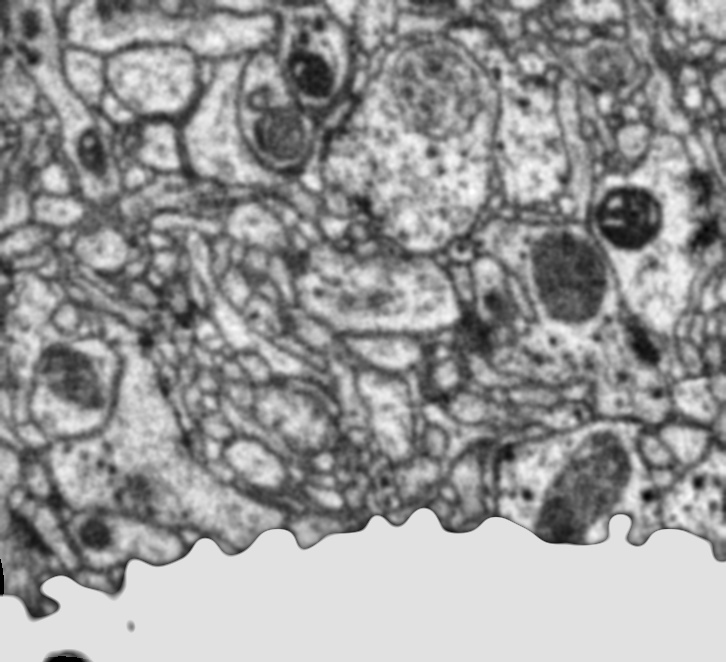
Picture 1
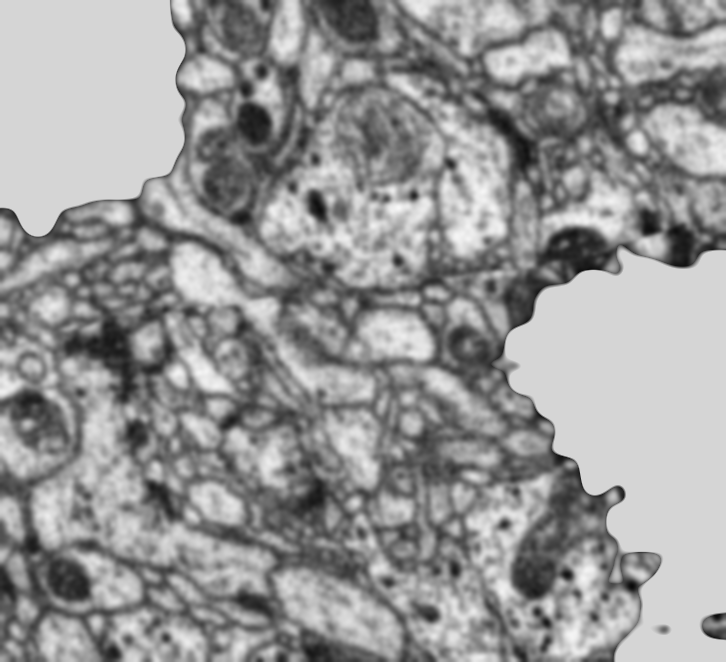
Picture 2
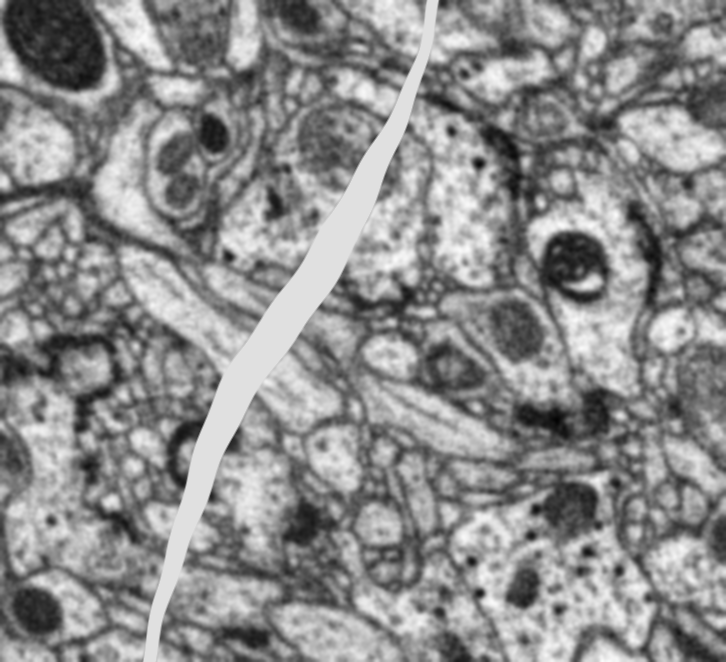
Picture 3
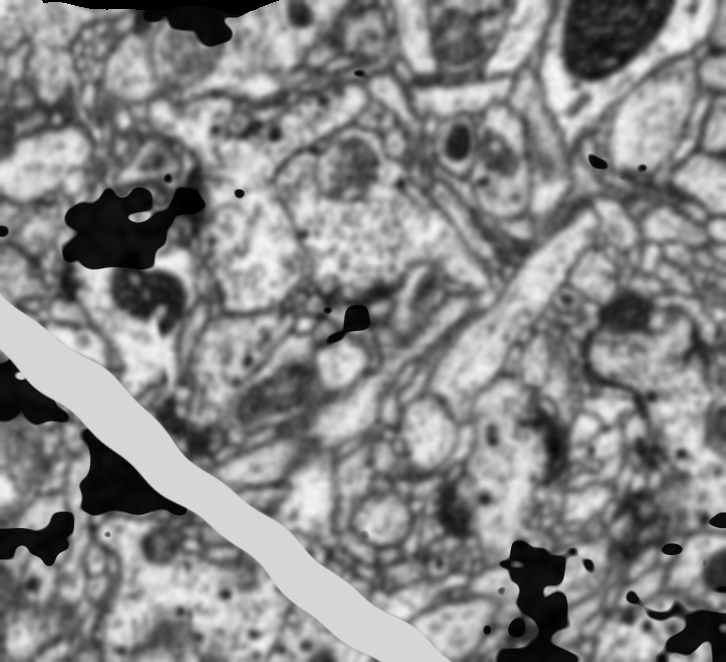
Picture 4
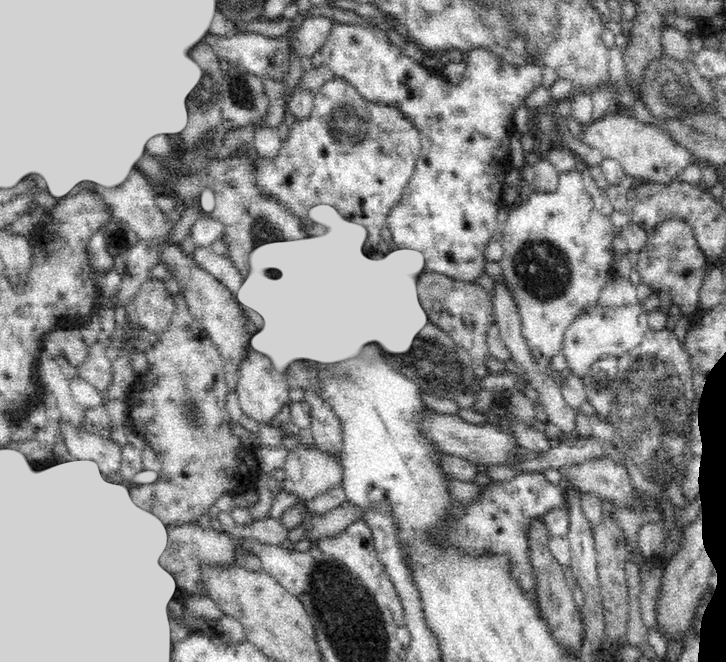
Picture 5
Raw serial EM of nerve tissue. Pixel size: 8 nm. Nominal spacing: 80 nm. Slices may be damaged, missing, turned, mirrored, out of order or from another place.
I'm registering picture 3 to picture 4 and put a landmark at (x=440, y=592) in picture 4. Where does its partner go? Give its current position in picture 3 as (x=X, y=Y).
(x=335, y=598)

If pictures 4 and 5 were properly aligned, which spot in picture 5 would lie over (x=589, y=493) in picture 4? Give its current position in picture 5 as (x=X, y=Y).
(x=102, y=444)

